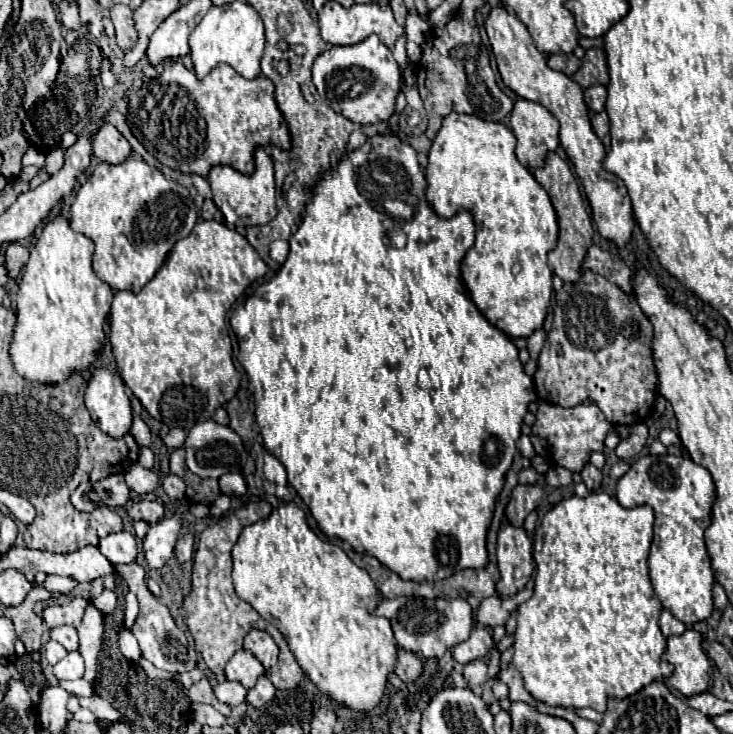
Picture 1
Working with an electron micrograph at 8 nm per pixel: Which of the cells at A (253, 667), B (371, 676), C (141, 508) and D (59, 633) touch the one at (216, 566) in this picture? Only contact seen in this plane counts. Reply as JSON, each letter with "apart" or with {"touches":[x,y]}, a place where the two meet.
{"A":{"touches":[230,658]},"B":{"touches":[254,608]},"C":"apart","D":"apart"}

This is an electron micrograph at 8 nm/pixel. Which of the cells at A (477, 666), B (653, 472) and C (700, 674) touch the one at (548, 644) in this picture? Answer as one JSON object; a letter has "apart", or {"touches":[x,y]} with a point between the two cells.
{"A":"apart","B":{"touches":[650,544]},"C":{"touches":[668,661]}}

